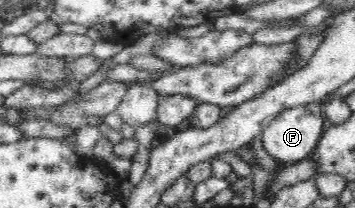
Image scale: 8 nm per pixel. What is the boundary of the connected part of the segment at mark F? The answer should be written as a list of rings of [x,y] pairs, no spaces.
[[[320,101],[308,102],[306,105],[299,105],[292,109],[285,109],[276,116],[276,119],[261,133],[263,146],[266,152],[278,161],[289,163],[299,162],[310,158],[311,153],[316,149],[325,130],[324,114],[320,108]]]

